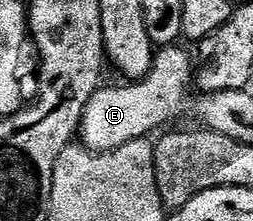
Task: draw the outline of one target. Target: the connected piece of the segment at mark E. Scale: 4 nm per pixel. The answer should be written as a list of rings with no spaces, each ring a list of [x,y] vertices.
[[[162,48],[154,56],[153,70],[143,78],[125,83],[122,89],[98,89],[83,111],[79,130],[80,140],[86,149],[92,149],[95,153],[109,153],[112,149],[123,147],[123,143],[145,139],[164,130],[168,121],[184,115],[185,85],[194,84],[195,61],[193,65],[192,59],[179,48]]]

